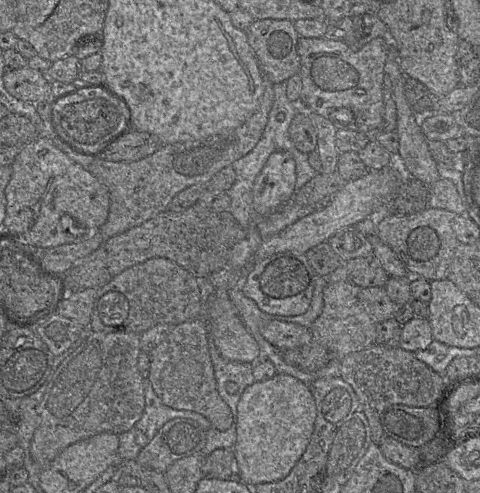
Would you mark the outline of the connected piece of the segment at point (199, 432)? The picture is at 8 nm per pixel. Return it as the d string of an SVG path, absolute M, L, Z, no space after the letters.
M192 419L169 420L141 450L136 461L145 468L164 473L175 461L202 453L206 432Z

